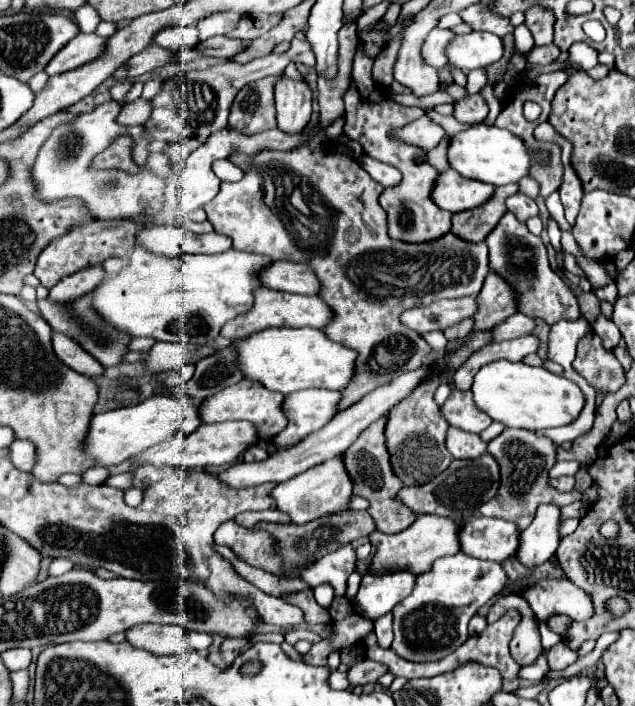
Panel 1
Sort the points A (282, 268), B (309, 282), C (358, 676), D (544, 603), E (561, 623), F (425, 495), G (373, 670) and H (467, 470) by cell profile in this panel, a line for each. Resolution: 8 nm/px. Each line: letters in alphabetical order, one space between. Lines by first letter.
A B
C G
D
E
F H

